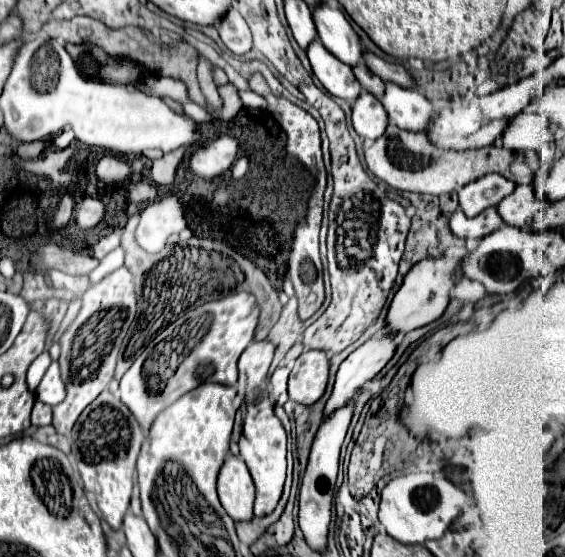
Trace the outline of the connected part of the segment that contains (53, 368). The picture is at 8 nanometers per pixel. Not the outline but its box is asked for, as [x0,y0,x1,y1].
[35,361,65,407]

